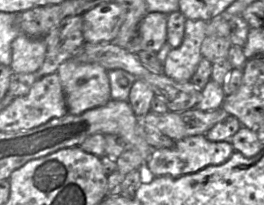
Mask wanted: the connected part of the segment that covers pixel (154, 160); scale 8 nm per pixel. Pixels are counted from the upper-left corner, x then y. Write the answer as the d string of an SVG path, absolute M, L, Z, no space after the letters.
M205 135L188 136L174 146L156 149L145 163L149 177L186 176L227 162L234 148L229 141L213 142Z

